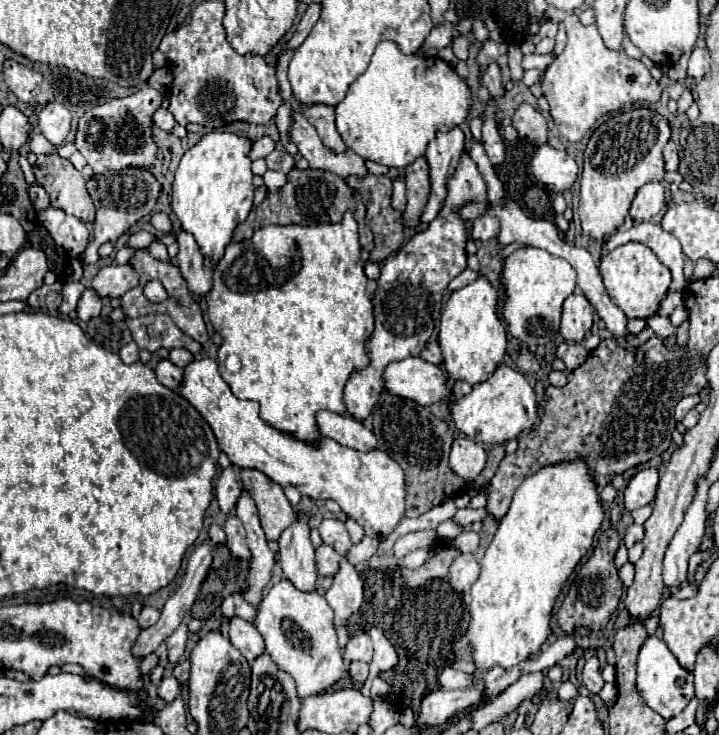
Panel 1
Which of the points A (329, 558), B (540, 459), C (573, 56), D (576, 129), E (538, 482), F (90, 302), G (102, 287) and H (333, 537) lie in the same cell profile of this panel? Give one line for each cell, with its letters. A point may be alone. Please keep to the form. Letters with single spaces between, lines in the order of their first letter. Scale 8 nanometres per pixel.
A
B
C D
E
F
G
H

